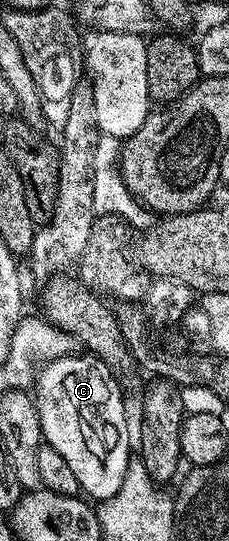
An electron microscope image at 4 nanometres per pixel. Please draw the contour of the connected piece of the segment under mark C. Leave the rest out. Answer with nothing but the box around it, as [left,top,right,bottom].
[33,354,133,501]

